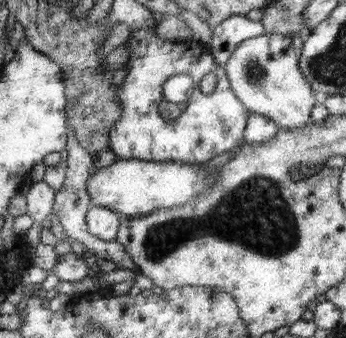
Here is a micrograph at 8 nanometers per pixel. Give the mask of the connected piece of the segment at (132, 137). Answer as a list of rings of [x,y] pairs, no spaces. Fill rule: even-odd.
[[[152,26],[131,29],[128,41],[123,43],[129,51],[124,63],[126,77],[122,85],[118,86],[118,99],[121,99],[125,111],[110,132],[110,149],[113,149],[117,160],[205,164],[245,144],[249,110],[233,93],[228,72],[217,62],[212,50],[198,43],[198,55],[194,55],[192,43],[194,39],[186,43],[160,39]],[[208,73],[216,75],[217,86],[213,93],[204,94],[199,83]],[[175,75],[190,76],[195,86],[187,102],[188,110],[176,120],[167,121],[160,116],[158,108],[163,99],[164,83]]]

